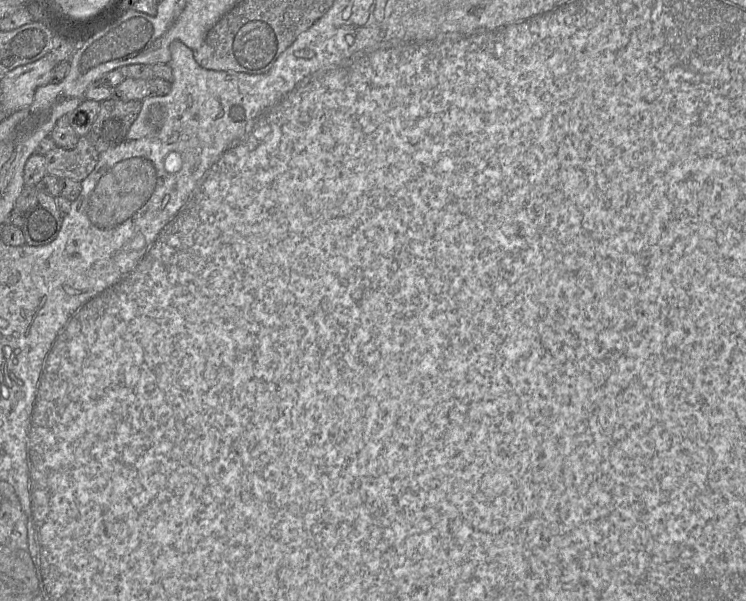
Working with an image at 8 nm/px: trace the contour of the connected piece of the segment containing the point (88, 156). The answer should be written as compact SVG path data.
M87 136L79 137L75 148L67 150L56 146L44 155L47 174L81 182L95 168L99 154Z

